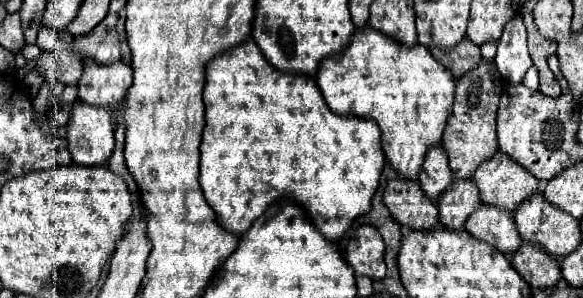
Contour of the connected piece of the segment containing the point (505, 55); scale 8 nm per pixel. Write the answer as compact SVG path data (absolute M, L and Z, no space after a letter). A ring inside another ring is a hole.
M515 16L505 26L501 40L497 42L495 66L509 84L521 84L525 72L531 68L531 56L527 52L527 32L521 16Z

